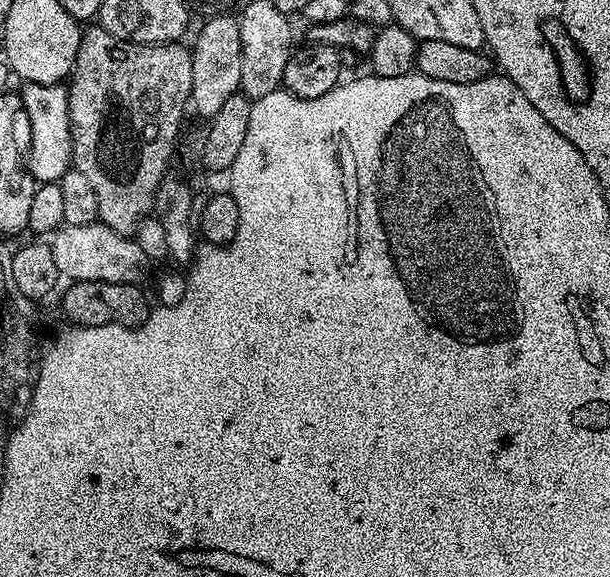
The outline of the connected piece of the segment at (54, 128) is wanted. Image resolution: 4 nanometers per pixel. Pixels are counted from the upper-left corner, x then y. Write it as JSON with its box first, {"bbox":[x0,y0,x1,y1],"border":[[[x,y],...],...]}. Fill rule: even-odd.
{"bbox":[19,83,73,184],"border":[[[25,83],[22,88],[19,94],[29,118],[27,170],[38,184],[60,183],[63,173],[70,171],[73,162],[73,138],[69,124],[69,92],[59,83],[51,85]]]}

